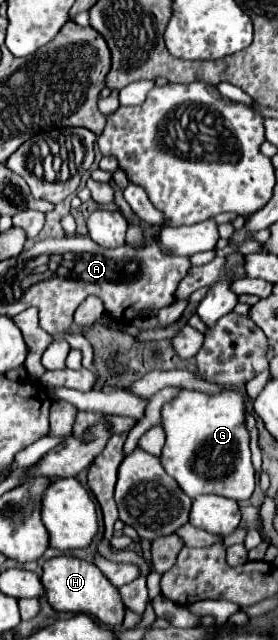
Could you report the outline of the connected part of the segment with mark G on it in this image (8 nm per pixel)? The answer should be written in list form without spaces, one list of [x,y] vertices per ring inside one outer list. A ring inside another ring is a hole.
[[[223,388],[217,396],[183,390],[161,410],[161,424],[167,434],[161,464],[189,496],[217,494],[231,500],[249,500],[255,488],[255,468],[251,464],[249,434],[245,430],[245,398]]]

